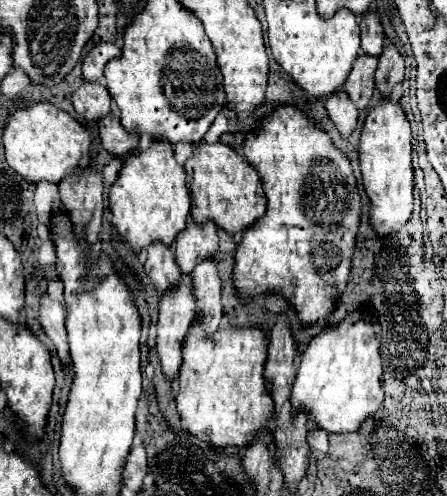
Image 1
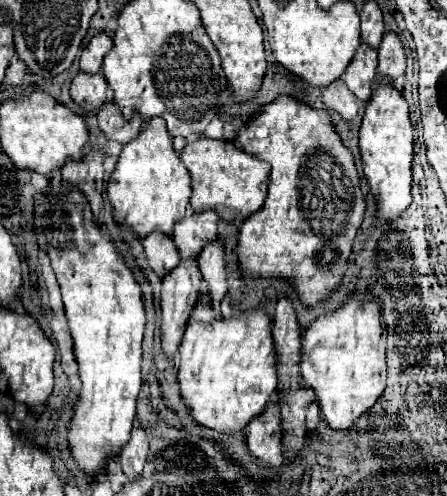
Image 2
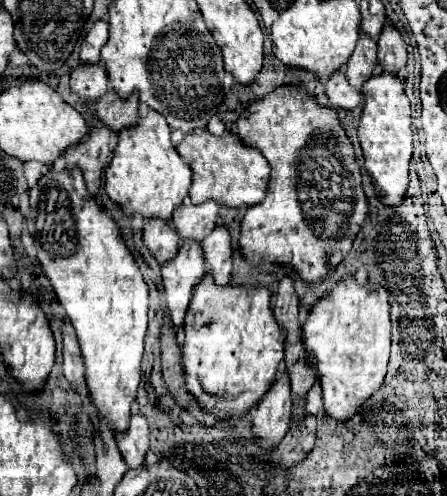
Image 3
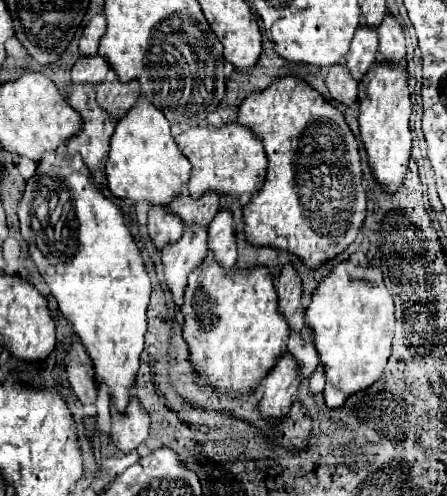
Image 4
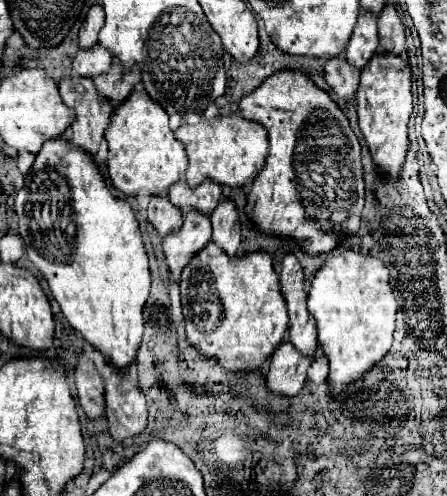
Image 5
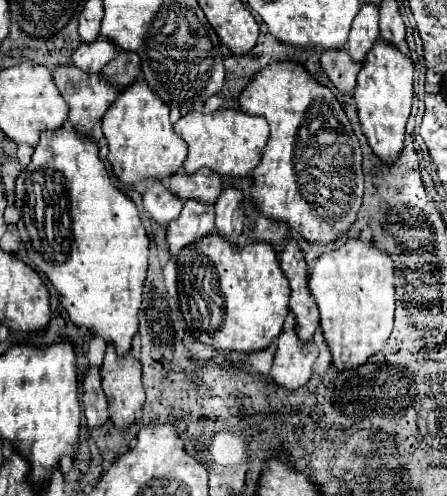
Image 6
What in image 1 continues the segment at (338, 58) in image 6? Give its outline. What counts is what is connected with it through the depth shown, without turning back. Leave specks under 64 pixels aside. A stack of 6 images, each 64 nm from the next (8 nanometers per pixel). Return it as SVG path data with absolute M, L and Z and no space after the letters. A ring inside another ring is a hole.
M344 90L332 92L332 96L328 96L328 100L324 100L324 106L326 106L330 118L334 120L334 124L338 126L340 134L350 136L350 132L356 128L358 108L356 108L356 104L352 104L352 100L348 100L348 94Z

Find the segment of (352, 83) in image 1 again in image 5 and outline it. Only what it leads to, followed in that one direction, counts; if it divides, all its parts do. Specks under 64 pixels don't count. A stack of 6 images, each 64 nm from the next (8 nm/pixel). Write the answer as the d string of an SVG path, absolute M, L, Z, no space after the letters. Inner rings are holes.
M364 12L362 16L358 16L356 28L350 36L346 60L356 68L364 68L364 64L374 56L376 48L378 48L376 16L372 16L372 12Z

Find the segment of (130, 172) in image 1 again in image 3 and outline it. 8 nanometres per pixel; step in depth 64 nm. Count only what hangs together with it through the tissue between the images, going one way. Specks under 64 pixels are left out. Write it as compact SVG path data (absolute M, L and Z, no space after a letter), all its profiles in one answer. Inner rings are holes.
M148 108L148 114L140 116L136 128L120 132L112 162L106 168L106 192L114 202L124 206L126 214L142 214L144 218L160 216L170 220L172 210L184 202L190 180L192 170L170 142L170 126L162 114Z

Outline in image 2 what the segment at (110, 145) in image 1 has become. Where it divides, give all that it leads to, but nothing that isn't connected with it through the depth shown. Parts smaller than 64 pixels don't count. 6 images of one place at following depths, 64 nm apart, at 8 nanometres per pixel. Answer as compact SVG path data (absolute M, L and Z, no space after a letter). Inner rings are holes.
M108 100L108 104L104 104L104 108L100 108L98 112L98 126L104 132L104 136L126 144L138 136L142 128L142 118L134 114L130 120L126 120L120 112L120 106L114 100Z

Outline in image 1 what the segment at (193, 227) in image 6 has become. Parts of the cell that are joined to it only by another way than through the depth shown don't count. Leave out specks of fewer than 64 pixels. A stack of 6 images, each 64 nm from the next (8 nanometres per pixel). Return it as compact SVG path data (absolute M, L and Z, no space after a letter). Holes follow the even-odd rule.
M180 276L180 288L160 296L160 316L156 326L156 346L162 360L164 376L174 382L182 364L182 342L188 334L190 322L196 316L196 304L192 300L192 276Z

